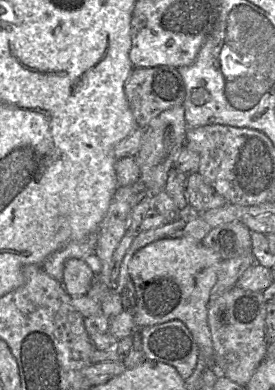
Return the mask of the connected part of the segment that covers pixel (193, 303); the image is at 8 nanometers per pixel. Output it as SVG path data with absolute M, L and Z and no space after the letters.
M188 237L162 238L137 250L128 265L136 299L130 314L137 329L180 320L191 332L205 364L213 367L214 349L208 326L208 310L211 290L222 261L219 253Z

